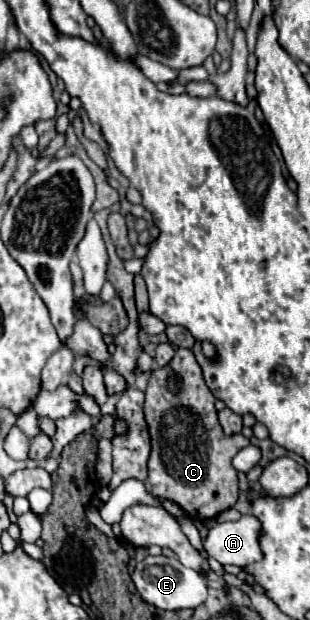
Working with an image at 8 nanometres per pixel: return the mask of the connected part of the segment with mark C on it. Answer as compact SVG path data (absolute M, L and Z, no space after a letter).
M176 349L174 359L160 369L154 369L148 381L146 389L146 403L144 403L144 419L148 421L150 441L152 441L152 453L148 459L148 483L150 491L156 497L170 499L172 503L180 505L182 511L198 521L214 519L218 513L234 507L238 501L238 475L232 467L232 457L246 445L250 445L250 439L246 439L242 433L226 437L220 429L216 409L214 409L214 395L204 383L202 369L192 353L192 349Z

